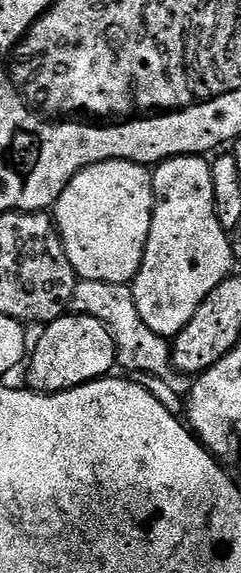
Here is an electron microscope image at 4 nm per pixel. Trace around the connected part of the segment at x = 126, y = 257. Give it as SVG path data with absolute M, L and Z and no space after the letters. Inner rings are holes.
M109 159L103 163L91 163L84 167L68 181L64 193L52 208L54 226L62 238L64 253L68 253L68 261L78 274L79 280L133 284L136 273L144 261L144 249L148 241L148 233L152 225L154 212L154 177L149 166Z

